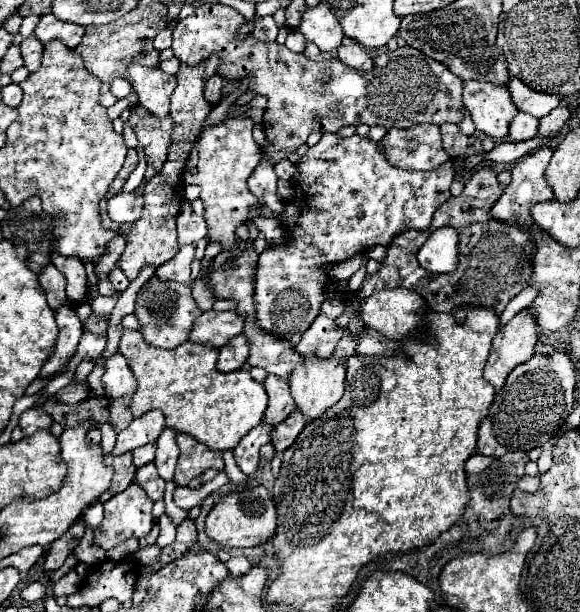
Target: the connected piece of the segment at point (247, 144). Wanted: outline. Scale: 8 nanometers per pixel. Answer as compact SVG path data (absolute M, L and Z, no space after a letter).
M231 106L235 114L227 114L223 124L211 126L203 130L201 138L197 140L199 150L199 164L197 164L197 176L191 178L191 184L197 184L201 188L201 202L205 208L205 222L207 222L207 244L221 244L223 250L233 250L235 242L239 240L235 230L241 224L247 224L253 216L253 212L259 210L261 202L249 192L247 178L255 170L255 166L261 160L259 144L253 140L251 130L253 122L245 118L243 114L249 110L249 106Z

